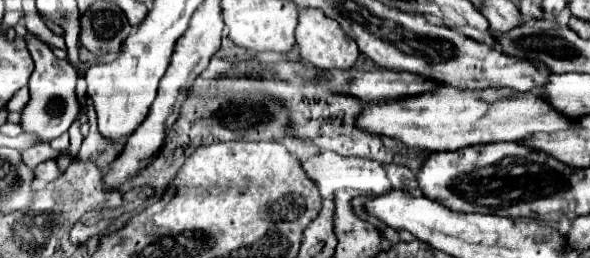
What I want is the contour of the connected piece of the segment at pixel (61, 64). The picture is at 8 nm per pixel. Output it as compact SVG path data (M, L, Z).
M29 34L27 36L27 48L31 52L31 58L35 62L35 70L29 78L29 102L21 110L21 128L25 134L37 136L39 142L49 142L63 132L69 130L73 120L77 118L79 112L79 102L75 94L75 82L77 82L77 72L67 60L59 60L45 42L41 42L37 36Z

